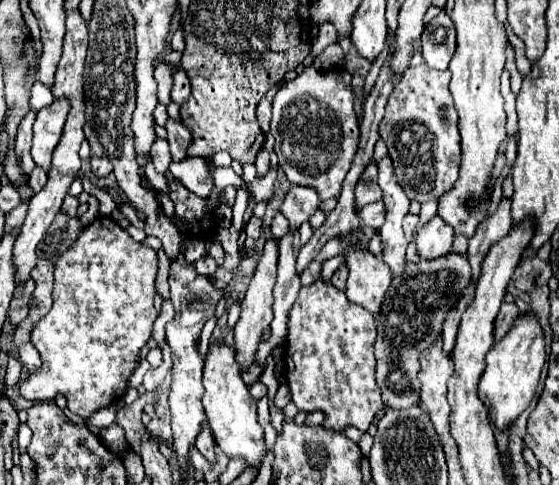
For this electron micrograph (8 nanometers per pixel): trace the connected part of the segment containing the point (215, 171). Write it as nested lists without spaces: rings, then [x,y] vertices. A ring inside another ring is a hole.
[[[211,166],[210,171],[212,171],[212,179],[214,179],[214,189],[212,189],[209,198],[218,199],[220,191],[226,189],[228,185],[232,185],[232,187],[236,187],[236,189],[240,189],[240,187],[244,185],[242,175],[236,175],[236,173],[232,171],[232,167],[230,167],[230,169],[224,169],[224,167]]]

